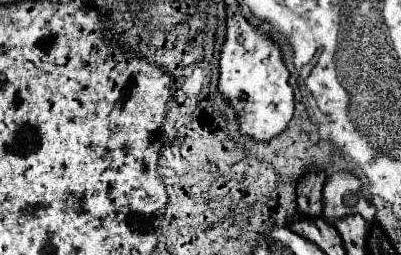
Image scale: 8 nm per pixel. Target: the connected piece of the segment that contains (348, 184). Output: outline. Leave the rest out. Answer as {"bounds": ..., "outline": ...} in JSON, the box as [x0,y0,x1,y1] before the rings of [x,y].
{"bounds":[323,173,375,223],"outline":[[[337,173],[329,177],[323,187],[323,219],[335,223],[347,215],[361,215],[373,221],[375,207],[359,193],[361,181],[351,173]]]}

